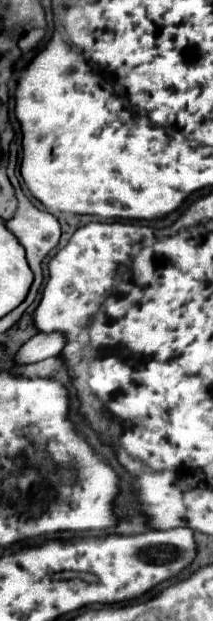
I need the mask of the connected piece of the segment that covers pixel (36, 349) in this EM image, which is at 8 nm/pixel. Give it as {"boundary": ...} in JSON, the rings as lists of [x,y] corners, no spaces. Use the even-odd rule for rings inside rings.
{"boundary":[[[37,333],[33,339],[29,339],[17,353],[17,363],[37,363],[47,357],[61,355],[63,347],[67,345],[67,339],[63,333]]]}

